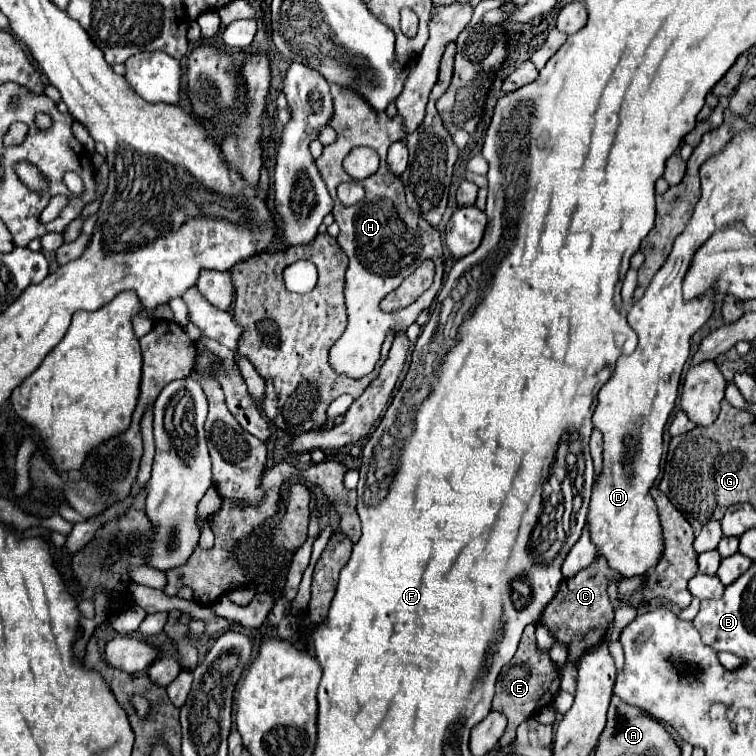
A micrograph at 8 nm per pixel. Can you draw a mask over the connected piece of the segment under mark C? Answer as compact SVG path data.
M596 556L596 560L580 570L576 576L566 578L560 582L560 588L556 596L550 600L550 604L544 608L540 620L536 624L542 624L550 630L550 634L566 646L568 650L568 662L558 670L560 674L560 688L568 694L574 694L576 690L576 670L578 670L578 660L582 658L584 652L590 648L598 646L608 630L608 626L614 620L614 602L608 596L608 584L610 582L620 582L620 572L612 570L608 562L602 556Z

